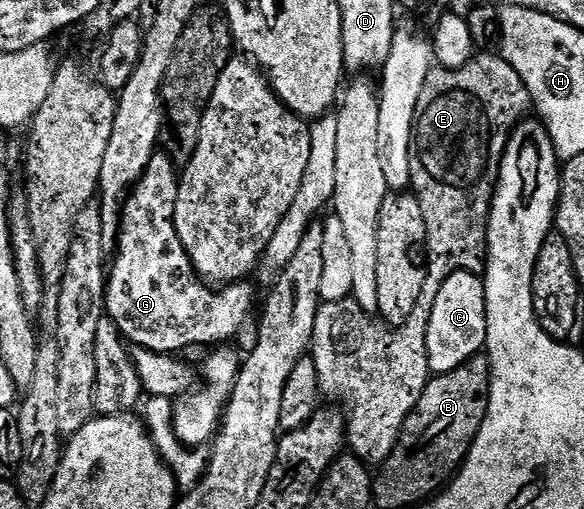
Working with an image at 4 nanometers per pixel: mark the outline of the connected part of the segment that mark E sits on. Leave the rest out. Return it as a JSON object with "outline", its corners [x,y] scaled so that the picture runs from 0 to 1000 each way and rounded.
{"outline":[[[854,104],[817,106],[791,136],[748,130],[729,151],[729,167],[716,191],[712,246],[705,251],[702,285],[704,381],[723,403],[729,426],[733,513],[716,599],[700,615],[695,633],[675,648],[649,625],[625,615],[620,599],[598,583],[586,591],[550,593],[538,631],[538,662],[531,701],[545,725],[548,774],[557,786],[574,788],[592,809],[592,870],[601,892],[632,914],[647,917],[664,902],[687,855],[688,835],[721,784],[740,735],[729,686],[729,652],[750,568],[765,544],[791,530],[827,534],[836,515],[836,420],[842,415],[842,385],[856,352],[856,318],[877,265],[877,251],[908,218],[904,177],[880,143],[880,136]]]}

